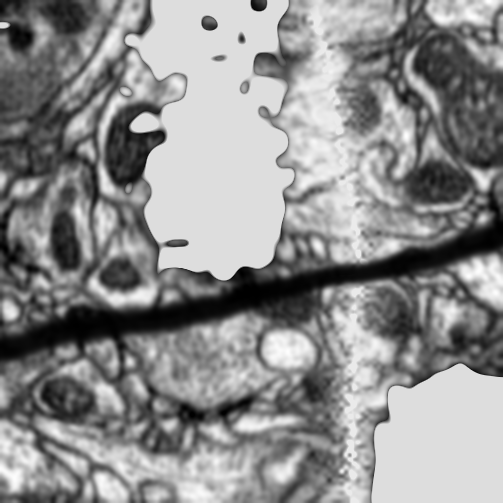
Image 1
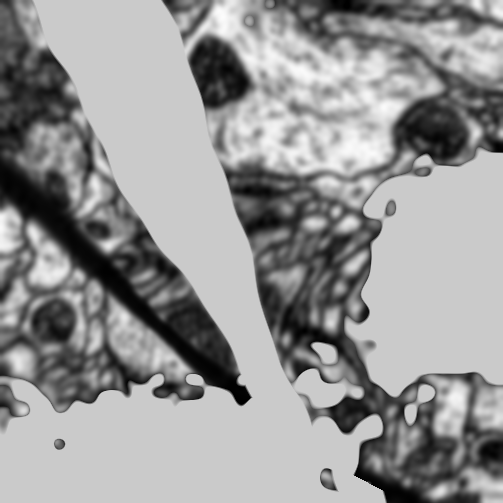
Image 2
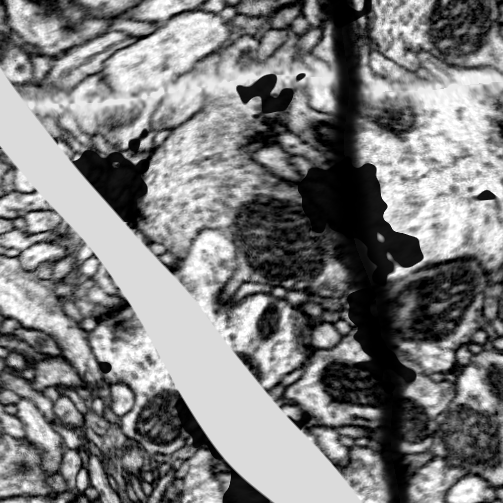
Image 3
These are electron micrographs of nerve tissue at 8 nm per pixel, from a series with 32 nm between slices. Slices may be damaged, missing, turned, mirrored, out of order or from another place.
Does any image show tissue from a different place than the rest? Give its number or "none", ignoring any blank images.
none

